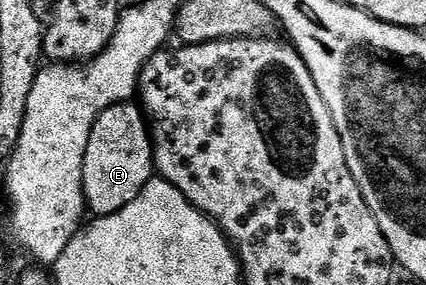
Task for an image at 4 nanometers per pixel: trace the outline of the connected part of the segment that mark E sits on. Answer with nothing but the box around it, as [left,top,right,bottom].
[84,104,154,217]

